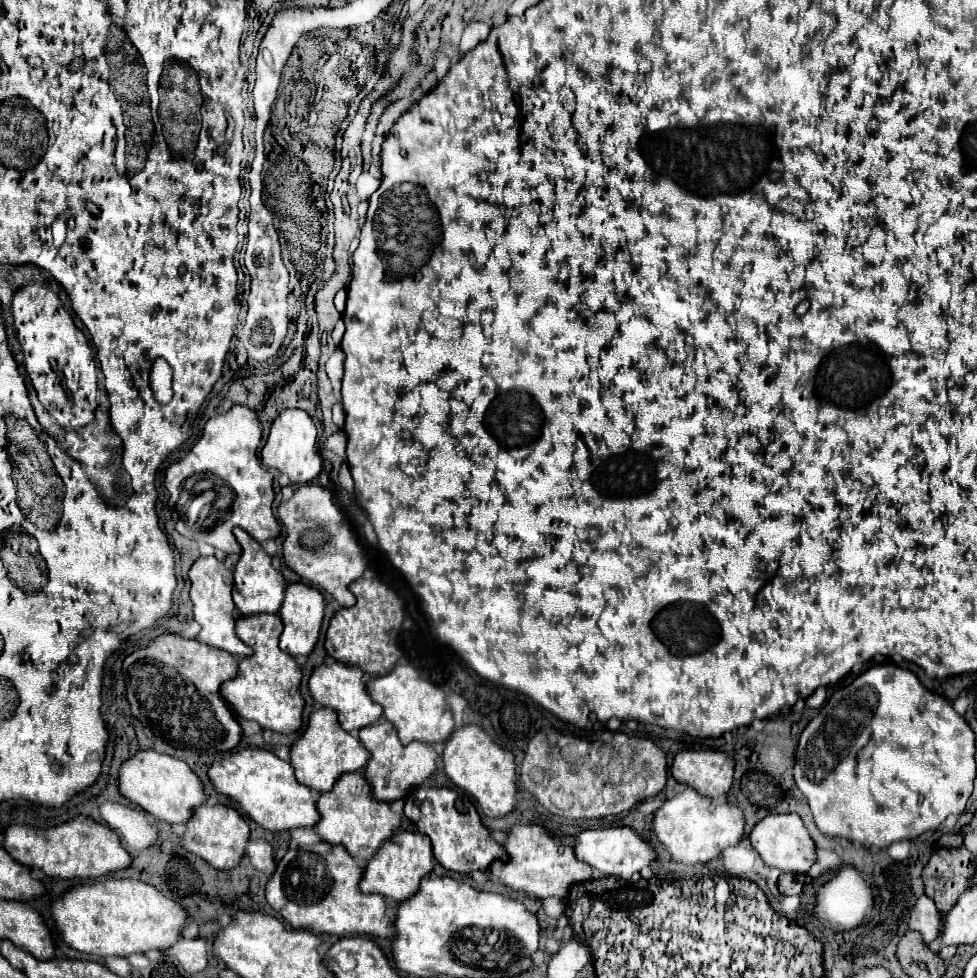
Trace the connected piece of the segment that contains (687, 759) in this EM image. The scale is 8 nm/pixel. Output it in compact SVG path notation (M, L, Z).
M680 752L676 754L670 774L676 782L694 788L700 796L712 800L724 796L732 786L734 760L724 752Z

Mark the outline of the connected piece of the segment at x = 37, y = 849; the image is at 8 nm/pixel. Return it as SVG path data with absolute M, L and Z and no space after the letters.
M74 816L50 828L12 824L4 830L4 850L20 864L40 868L44 874L56 878L92 880L130 866L130 854L122 848L118 834L88 816Z

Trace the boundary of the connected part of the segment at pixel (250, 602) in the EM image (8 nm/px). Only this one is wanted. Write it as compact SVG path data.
M236 528L234 536L236 536L238 544L242 546L242 556L234 568L232 598L234 598L236 610L246 616L260 614L260 612L278 612L278 608L282 604L284 588L286 588L282 574L272 566L272 558L264 552L264 548L252 536L248 536L242 528Z

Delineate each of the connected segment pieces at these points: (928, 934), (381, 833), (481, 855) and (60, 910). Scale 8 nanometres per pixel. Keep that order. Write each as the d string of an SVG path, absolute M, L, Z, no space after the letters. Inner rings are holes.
M924 894L916 900L914 908L910 910L910 930L922 934L924 942L932 942L938 936L938 928L942 928L942 914L936 910L934 900L926 898Z
M360 772L342 774L330 792L322 792L316 806L320 820L314 824L314 832L328 844L342 844L348 854L364 864L378 850L378 846L392 836L392 830L400 826L400 814L388 808L388 802L378 802Z
M414 788L406 798L404 798L404 816L418 826L418 830L430 838L432 842L432 852L434 858L446 868L446 870L454 870L454 872L472 872L472 870L486 870L496 858L506 860L506 850L494 842L488 834L488 830L482 826L478 812L470 806L466 812L460 812L458 806L458 792L450 790L450 788Z
M106 878L90 884L70 886L64 898L58 898L50 904L50 912L54 920L54 930L58 932L58 936L68 946L94 956L128 956L134 952L170 948L172 944L176 944L180 936L180 928L188 920L186 910L180 904L168 900L154 886L148 886L140 880L128 880L128 878Z

